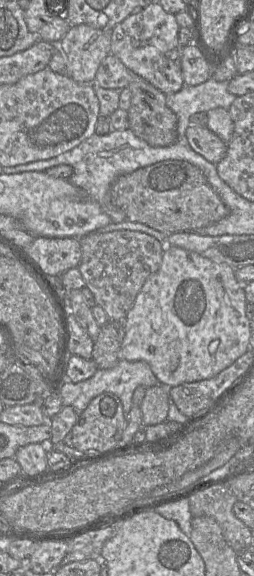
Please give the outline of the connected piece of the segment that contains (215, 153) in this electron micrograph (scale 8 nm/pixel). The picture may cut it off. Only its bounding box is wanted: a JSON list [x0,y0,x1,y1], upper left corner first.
[186,124,227,165]

